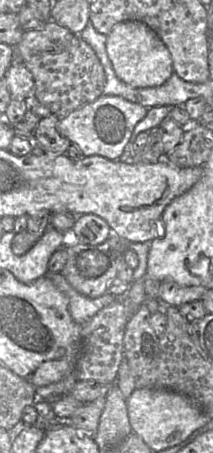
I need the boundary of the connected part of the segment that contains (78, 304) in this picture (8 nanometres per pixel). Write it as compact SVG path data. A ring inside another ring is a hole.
M47 272L45 276L68 297L68 309L72 319L78 324L84 324L100 309L109 305L116 296L106 292L100 297L89 298L76 291L61 273Z

